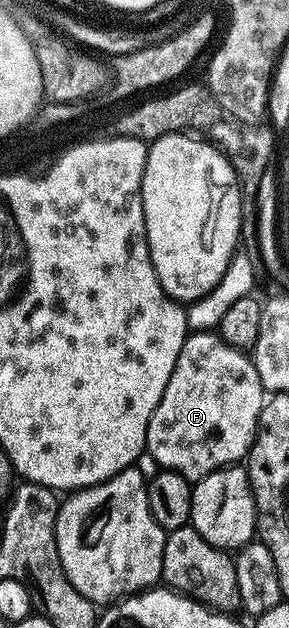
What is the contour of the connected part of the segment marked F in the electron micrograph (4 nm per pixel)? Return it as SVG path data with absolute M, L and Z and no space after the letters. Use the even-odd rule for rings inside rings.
M192 332L178 352L178 364L170 372L170 384L158 400L158 408L150 416L146 432L147 453L157 462L157 467L178 472L193 484L201 482L210 472L223 466L240 464L248 457L260 424L260 413L266 401L266 391L258 376L258 368L243 350L236 350L220 339L216 332Z

